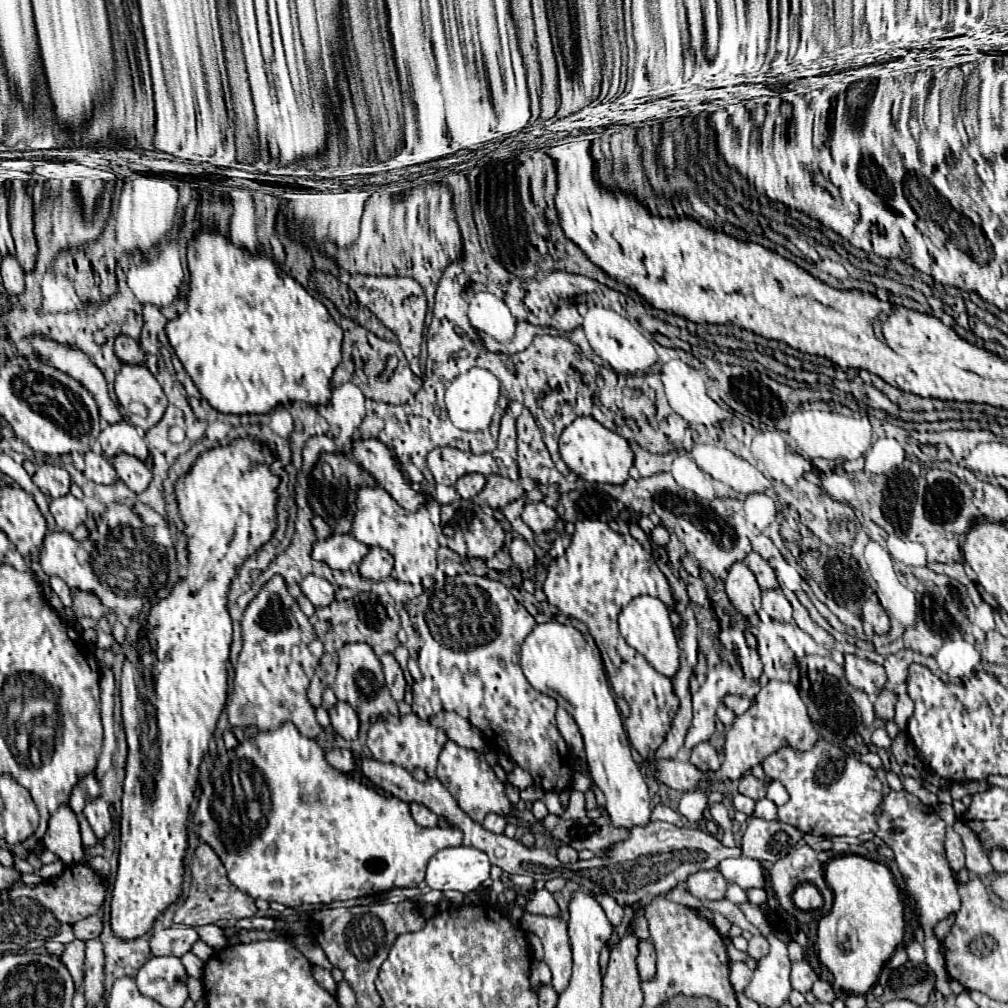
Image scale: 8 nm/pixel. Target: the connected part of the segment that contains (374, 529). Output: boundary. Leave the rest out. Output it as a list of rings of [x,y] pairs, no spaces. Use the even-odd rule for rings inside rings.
[[[360,488],[358,490],[358,514],[354,518],[352,536],[366,546],[380,546],[394,556],[394,572],[392,576],[402,582],[420,584],[426,576],[434,576],[436,572],[436,550],[438,550],[438,534],[430,520],[430,514],[424,506],[416,512],[406,512],[384,488]]]

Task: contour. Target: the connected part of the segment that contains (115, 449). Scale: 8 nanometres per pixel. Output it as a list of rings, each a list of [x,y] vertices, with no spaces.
[[[120,420],[116,424],[104,426],[98,436],[98,442],[100,442],[106,458],[116,456],[120,452],[136,456],[138,460],[148,458],[148,448],[146,448],[142,436],[136,432],[136,428],[128,420]]]

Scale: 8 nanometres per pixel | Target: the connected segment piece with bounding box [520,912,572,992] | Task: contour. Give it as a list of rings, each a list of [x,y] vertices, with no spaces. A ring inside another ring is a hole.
[[[524,914],[520,926],[524,930],[534,932],[544,944],[544,962],[552,970],[552,988],[562,992],[570,980],[572,968],[572,952],[570,952],[570,936],[566,932],[566,920],[562,914],[556,916],[538,916]]]

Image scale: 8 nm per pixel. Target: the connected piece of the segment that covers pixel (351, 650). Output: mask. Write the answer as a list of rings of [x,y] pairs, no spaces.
[[[344,644],[338,652],[338,674],[332,684],[332,690],[338,700],[348,702],[356,712],[368,714],[368,716],[382,716],[384,712],[396,714],[396,702],[390,696],[386,682],[384,682],[384,672],[378,656],[368,644]]]

